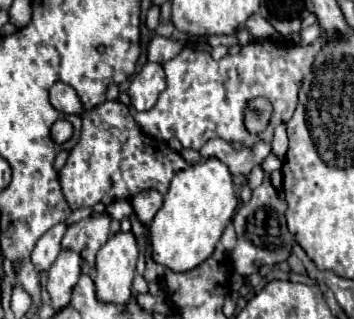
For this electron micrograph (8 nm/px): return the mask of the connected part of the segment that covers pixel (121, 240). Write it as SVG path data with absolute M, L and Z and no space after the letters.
M132 231L112 235L96 255L96 291L100 301L124 303L136 273L136 237Z

